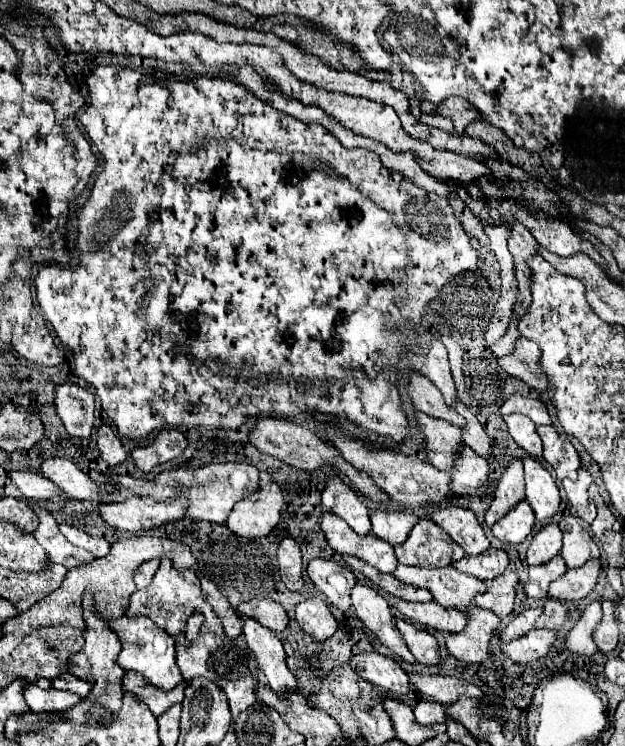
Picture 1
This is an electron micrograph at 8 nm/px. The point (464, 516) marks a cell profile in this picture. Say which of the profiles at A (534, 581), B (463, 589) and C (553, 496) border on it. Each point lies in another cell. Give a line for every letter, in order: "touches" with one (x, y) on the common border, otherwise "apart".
A: apart
B: apart
C: apart

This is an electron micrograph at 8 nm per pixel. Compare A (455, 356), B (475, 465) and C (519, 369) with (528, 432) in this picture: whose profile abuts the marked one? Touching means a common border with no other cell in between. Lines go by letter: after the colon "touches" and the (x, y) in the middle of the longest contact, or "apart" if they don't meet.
A: apart
B: apart
C: apart

